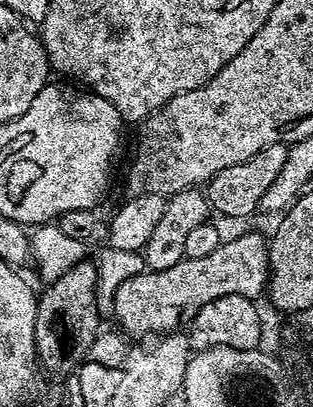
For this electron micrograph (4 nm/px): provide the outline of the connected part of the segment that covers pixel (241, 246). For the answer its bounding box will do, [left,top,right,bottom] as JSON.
[111,231,269,341]

